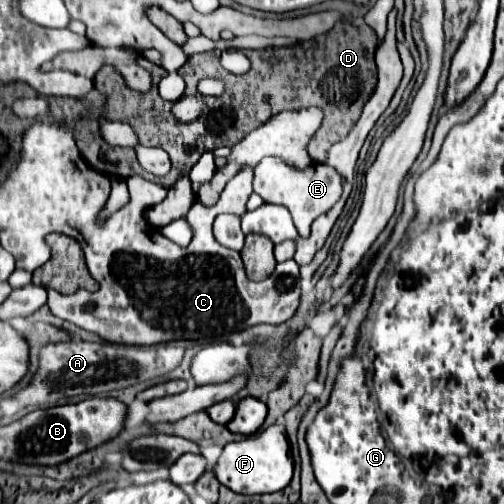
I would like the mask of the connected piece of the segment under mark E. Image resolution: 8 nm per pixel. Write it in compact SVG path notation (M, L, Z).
M266 158L254 168L254 192L262 196L264 202L286 206L300 236L308 236L314 218L318 218L322 212L330 210L338 202L342 194L342 184L338 172L334 172L334 168L330 166L312 164L306 170L296 170L278 158Z

